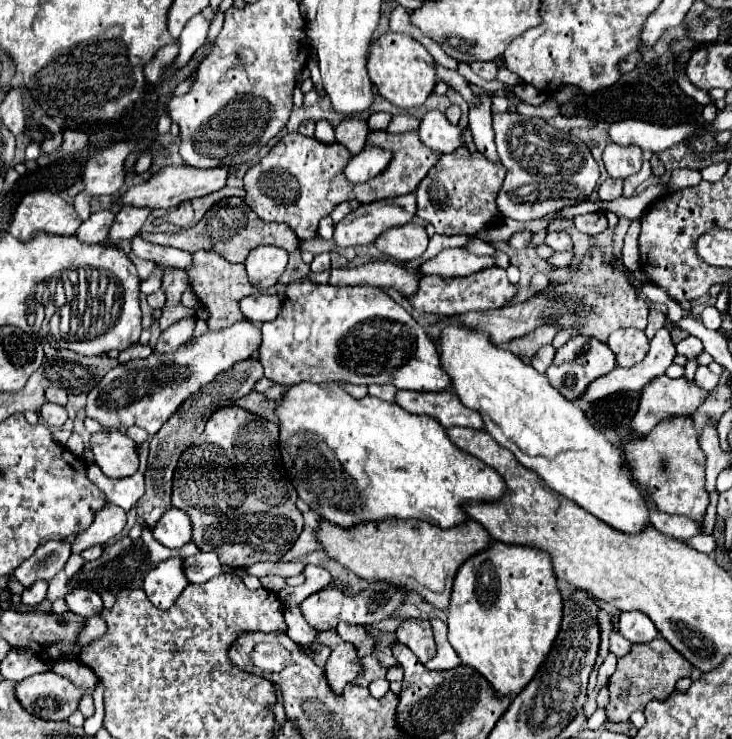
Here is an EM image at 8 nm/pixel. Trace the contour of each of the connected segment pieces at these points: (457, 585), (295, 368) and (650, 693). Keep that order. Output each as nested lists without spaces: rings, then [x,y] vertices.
[[[494,541],[484,551],[484,557],[490,563],[482,563],[482,553],[476,553],[468,557],[456,573],[448,607],[448,641],[462,663],[482,673],[498,695],[514,697],[536,675],[538,667],[550,653],[562,621],[562,595],[556,587],[556,575],[546,551]]]
[[[308,277],[296,279],[280,293],[282,309],[278,317],[262,325],[262,345],[258,361],[264,367],[264,377],[284,387],[300,381],[310,383],[392,383],[398,389],[410,391],[440,391],[448,389],[448,375],[438,365],[438,351],[426,331],[410,317],[410,313],[398,305],[390,295],[372,287],[334,287],[330,283],[318,285]]]
[[[656,637],[650,643],[634,645],[628,657],[618,661],[616,673],[610,677],[610,705],[606,709],[610,721],[628,721],[634,711],[644,711],[646,703],[652,699],[666,699],[680,677],[688,677],[692,665],[662,637]]]

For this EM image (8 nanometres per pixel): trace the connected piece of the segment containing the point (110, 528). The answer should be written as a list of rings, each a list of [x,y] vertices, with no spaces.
[[[106,503],[104,509],[100,509],[100,517],[96,517],[96,521],[86,531],[76,535],[76,539],[72,543],[72,553],[78,555],[84,549],[104,545],[108,539],[120,535],[124,525],[126,525],[124,509],[120,509],[112,503]]]

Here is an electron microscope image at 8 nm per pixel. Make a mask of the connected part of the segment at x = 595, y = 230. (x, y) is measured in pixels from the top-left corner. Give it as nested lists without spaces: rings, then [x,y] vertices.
[[[588,213],[588,215],[580,215],[574,217],[574,227],[586,235],[598,235],[604,229],[608,229],[608,221],[604,215],[598,213]]]

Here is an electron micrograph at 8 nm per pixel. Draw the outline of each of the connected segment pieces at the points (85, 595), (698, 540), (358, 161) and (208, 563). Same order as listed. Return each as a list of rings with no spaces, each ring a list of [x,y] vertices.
[[[74,589],[64,597],[68,609],[80,617],[92,617],[102,611],[102,599],[96,591]]]
[[[704,533],[692,537],[692,539],[686,541],[686,543],[690,543],[694,549],[698,549],[698,551],[702,551],[702,553],[712,553],[712,551],[716,549],[716,539],[714,539],[714,537],[708,537],[708,535],[704,535]]]
[[[364,147],[358,155],[354,155],[346,167],[344,167],[344,177],[350,183],[366,183],[368,179],[384,173],[392,161],[394,153],[388,149],[378,149],[378,147]]]
[[[198,553],[194,557],[186,557],[184,571],[190,583],[204,583],[216,575],[222,573],[222,565],[216,557],[216,553]]]

